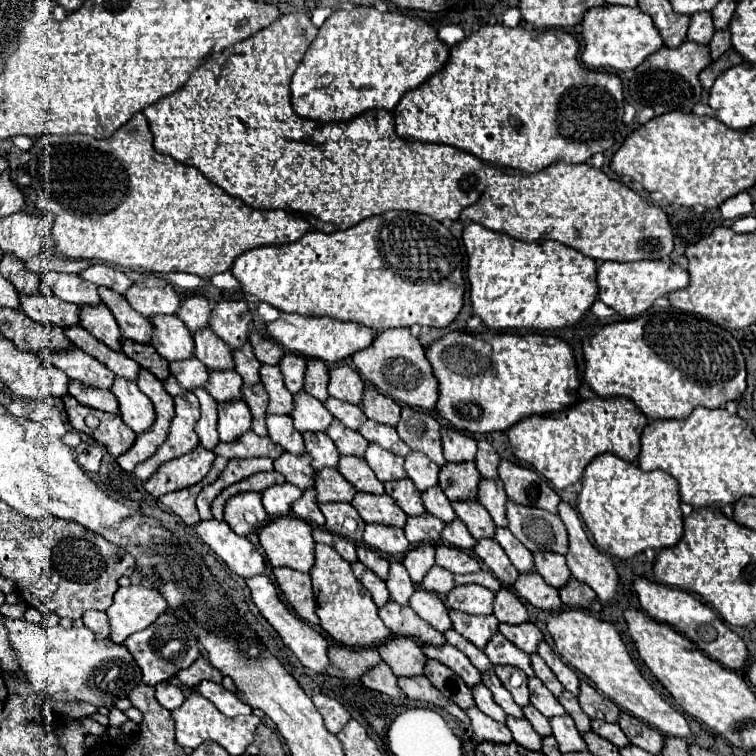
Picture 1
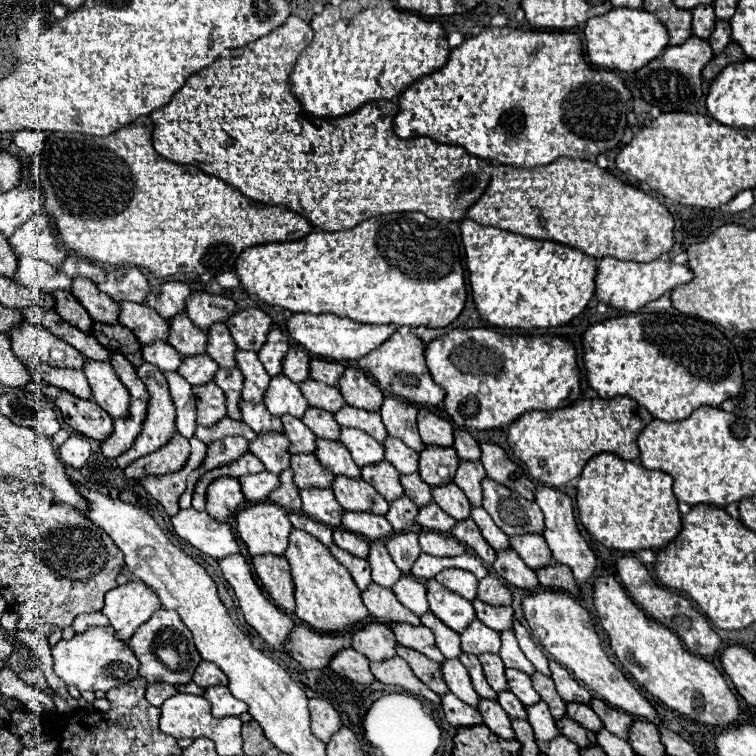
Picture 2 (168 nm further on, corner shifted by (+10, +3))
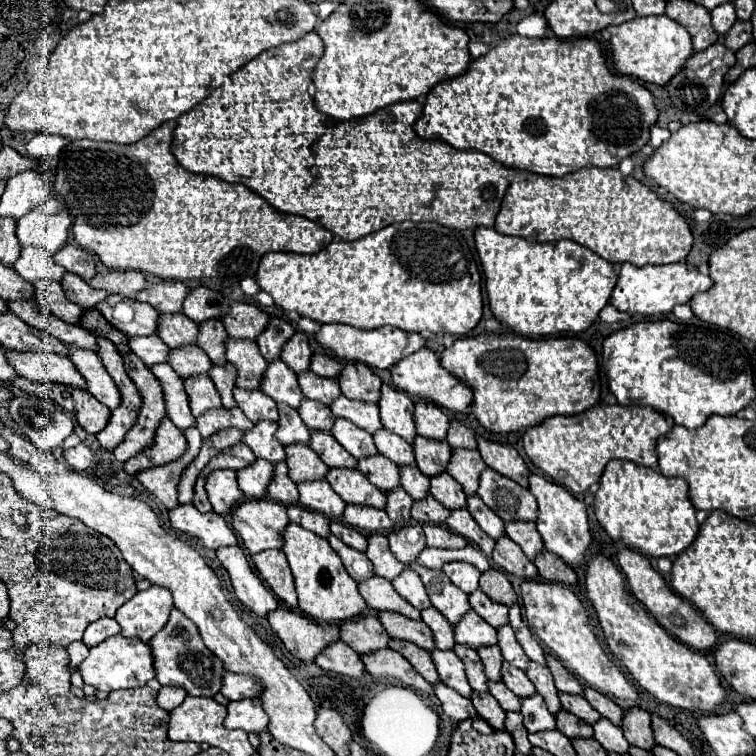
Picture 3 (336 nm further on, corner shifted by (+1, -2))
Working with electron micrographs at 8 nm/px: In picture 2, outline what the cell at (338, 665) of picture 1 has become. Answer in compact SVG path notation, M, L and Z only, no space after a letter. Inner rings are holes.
M294 623L294 629L290 631L290 639L286 641L286 651L304 669L324 669L340 649L350 645L352 645L352 637L348 631L330 635L330 633L312 631L308 625Z

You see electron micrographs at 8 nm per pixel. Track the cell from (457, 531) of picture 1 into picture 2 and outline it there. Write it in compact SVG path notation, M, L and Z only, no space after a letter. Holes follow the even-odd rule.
M430 503L426 507L420 507L418 511L418 525L422 525L424 529L430 529L430 531L440 531L440 533L448 533L452 527L454 527L454 519L444 513L436 503Z

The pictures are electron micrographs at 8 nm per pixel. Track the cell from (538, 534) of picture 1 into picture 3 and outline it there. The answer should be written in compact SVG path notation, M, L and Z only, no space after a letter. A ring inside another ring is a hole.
M487 468L479 478L479 498L503 520L523 520L523 522L535 522L539 516L539 506L535 496L515 484L513 480L497 474L495 470Z

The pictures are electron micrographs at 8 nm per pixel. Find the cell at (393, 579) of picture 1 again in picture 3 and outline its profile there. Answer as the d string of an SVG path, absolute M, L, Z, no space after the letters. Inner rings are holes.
M371 534L367 538L367 542L369 542L369 546L367 546L365 554L373 562L375 574L385 580L395 580L403 572L405 566L391 554L387 536L385 534Z

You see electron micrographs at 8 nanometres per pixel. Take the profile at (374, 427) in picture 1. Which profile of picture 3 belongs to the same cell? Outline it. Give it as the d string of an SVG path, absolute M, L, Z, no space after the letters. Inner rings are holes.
M341 396L331 404L331 412L337 418L345 418L345 420L353 422L355 426L367 430L369 434L375 434L375 432L383 430L383 422L381 422L377 404L355 402L355 400L349 400L349 398Z

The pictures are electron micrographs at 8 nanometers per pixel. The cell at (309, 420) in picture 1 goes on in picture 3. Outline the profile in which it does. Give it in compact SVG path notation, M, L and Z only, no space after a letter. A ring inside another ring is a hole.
M275 360L269 364L265 378L261 382L261 390L267 396L271 396L277 404L287 404L291 408L299 408L303 400L297 374L289 366L285 366L281 360Z

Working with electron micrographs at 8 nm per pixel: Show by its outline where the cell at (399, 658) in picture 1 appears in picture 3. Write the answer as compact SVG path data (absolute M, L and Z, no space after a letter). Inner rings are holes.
M375 616L359 618L341 624L343 642L351 646L357 654L371 654L389 646L389 634Z

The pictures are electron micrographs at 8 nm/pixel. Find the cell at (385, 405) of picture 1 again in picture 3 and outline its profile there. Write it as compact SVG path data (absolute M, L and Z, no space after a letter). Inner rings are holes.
M347 364L337 382L349 400L377 404L381 398L381 378L369 366Z

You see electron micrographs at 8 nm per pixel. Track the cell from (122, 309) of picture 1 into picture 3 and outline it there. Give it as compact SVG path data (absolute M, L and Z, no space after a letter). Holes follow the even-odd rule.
M67 272L63 276L63 282L61 282L67 298L71 298L71 302L79 304L83 310L91 310L95 308L99 302L103 302L107 298L107 292L105 290L95 290L91 288L83 278Z

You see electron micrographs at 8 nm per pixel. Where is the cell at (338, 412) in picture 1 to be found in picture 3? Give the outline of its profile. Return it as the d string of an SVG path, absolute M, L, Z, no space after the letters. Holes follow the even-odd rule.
M311 370L307 374L299 374L297 378L299 378L299 386L301 386L301 392L305 398L319 400L329 406L333 400L337 400L341 396L337 380L319 378L317 374L311 374Z

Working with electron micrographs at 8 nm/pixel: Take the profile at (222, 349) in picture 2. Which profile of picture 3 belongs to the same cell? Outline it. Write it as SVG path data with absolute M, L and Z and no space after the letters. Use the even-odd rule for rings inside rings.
M211 320L199 324L199 342L197 346L211 358L213 364L223 366L227 362L225 358L225 342L227 342L227 330L221 320Z

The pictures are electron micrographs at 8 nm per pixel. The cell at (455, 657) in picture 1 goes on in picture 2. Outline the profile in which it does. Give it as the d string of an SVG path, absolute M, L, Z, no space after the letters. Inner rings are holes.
M390 623L390 629L394 631L394 637L400 645L410 647L414 651L420 651L422 655L426 655L428 659L432 659L436 663L444 661L440 649L434 643L434 635L428 627L424 627L424 625L414 627L414 625L406 625L406 623Z

